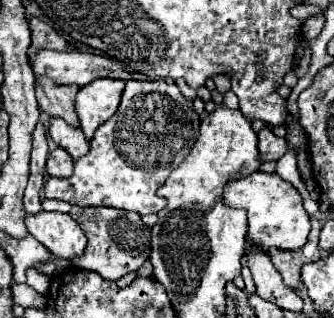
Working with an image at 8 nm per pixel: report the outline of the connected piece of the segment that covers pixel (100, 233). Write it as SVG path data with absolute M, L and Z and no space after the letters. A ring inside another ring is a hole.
M73 206L71 208L73 220L81 226L87 236L87 248L81 258L71 258L69 262L75 268L93 270L107 280L119 280L123 274L139 270L141 264L149 258L147 250L151 250L151 228L141 222L141 214L105 208L105 206Z

